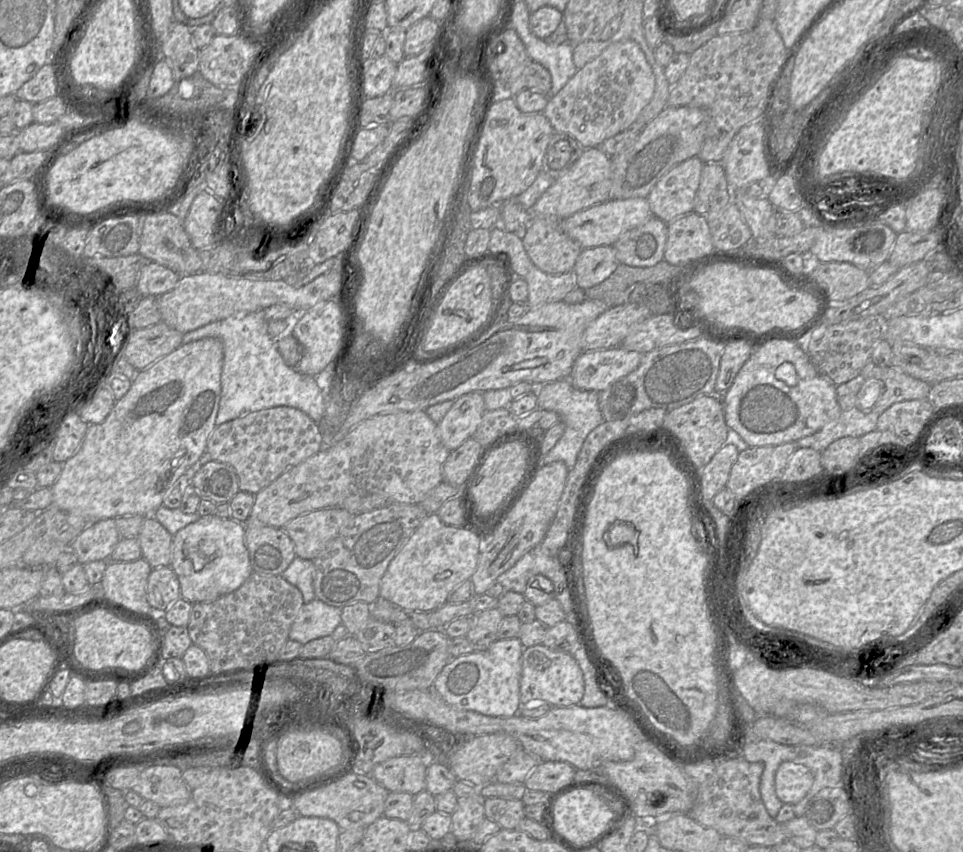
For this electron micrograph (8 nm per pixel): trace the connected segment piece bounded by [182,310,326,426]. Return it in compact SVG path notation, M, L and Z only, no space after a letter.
M264 310L234 315L183 334L182 344L203 338L216 338L223 344L221 396L215 425L244 417L260 410L285 406L299 409L318 423L324 413L326 386L318 377L304 375L289 367L267 332Z

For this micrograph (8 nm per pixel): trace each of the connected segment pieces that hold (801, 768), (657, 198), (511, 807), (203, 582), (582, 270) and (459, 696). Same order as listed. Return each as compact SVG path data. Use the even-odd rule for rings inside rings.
M785 761L776 771L776 794L783 804L795 805L800 802L813 783L812 772L802 764Z
M691 157L672 167L647 196L652 216L666 224L694 211L704 162Z
M491 797L483 800L485 817L500 825L502 829L515 830L525 817L522 800Z
M216 515L200 517L199 520L188 524L173 535L170 567L179 580L181 597L191 604L214 601L234 592L253 572L245 543L245 525Z
M598 246L582 249L573 271L577 286L588 289L606 280L618 267L612 246Z
M518 638L494 641L488 649L453 658L436 677L432 690L447 704L487 716L511 717L520 711L521 656L524 647Z

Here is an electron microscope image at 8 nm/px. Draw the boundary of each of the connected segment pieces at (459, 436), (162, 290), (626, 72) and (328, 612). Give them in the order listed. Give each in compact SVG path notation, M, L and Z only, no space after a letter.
M473 391L454 400L450 410L437 424L441 443L449 451L458 448L474 435L484 412L485 403L482 392Z
M154 262L146 263L139 273L136 289L143 297L159 297L175 288L180 275Z
M633 40L619 41L607 47L597 58L587 63L583 68L578 69L567 84L554 96L548 97L548 102L543 110L543 114L549 120L554 132L564 133L572 136L584 149L591 147L600 147L604 140L615 136L616 134L627 129L641 113L642 109L650 102L655 91L655 76L648 63L646 56L640 46Z
M317 598L304 603L291 625L288 639L303 645L330 636L342 623L341 614L342 608L330 606Z

